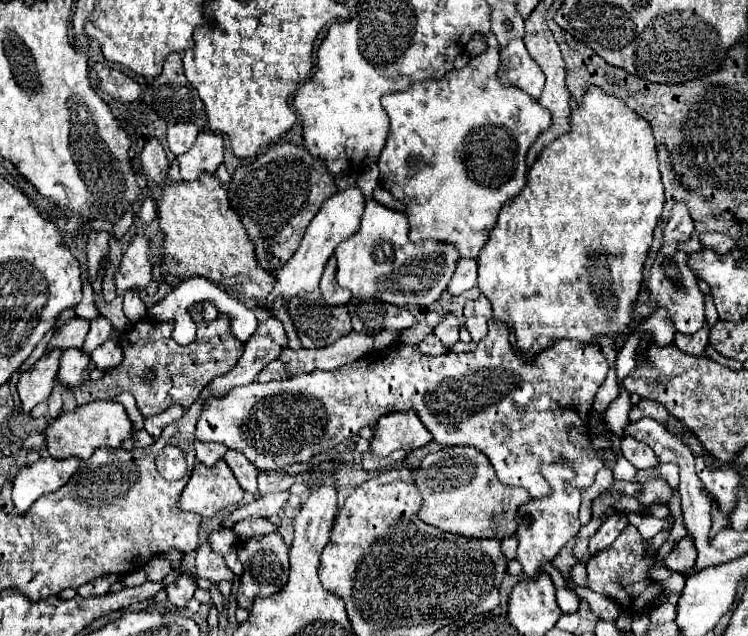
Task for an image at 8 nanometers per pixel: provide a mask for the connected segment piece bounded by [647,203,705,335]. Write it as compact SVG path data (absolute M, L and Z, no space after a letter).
M683 203L675 205L673 215L669 217L665 229L663 229L663 245L653 261L651 275L647 281L649 289L649 303L655 305L655 309L667 309L671 323L679 333L691 335L699 331L705 323L705 313L703 313L703 293L697 287L697 279L689 267L689 255L685 251L679 251L681 243L687 243L693 237L693 221Z

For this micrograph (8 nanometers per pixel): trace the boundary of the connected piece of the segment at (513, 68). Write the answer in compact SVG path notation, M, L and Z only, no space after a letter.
M513 39L509 45L501 47L499 59L501 67L497 71L497 77L503 85L519 87L533 99L541 95L541 89L545 85L545 75L539 69L539 65L535 65L535 61L529 57L521 39Z

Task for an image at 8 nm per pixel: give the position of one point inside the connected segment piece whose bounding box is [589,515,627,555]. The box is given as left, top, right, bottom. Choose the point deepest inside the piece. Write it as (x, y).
(614, 525)

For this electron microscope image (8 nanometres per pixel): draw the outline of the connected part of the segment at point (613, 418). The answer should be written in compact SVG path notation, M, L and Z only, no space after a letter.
M621 387L621 395L615 399L615 401L611 401L611 405L607 407L607 411L605 411L605 423L607 423L607 427L619 437L619 439L623 439L625 435L625 427L631 423L629 421L629 413L631 413L631 409L633 409L633 403L631 403L631 397L625 393L625 389Z

